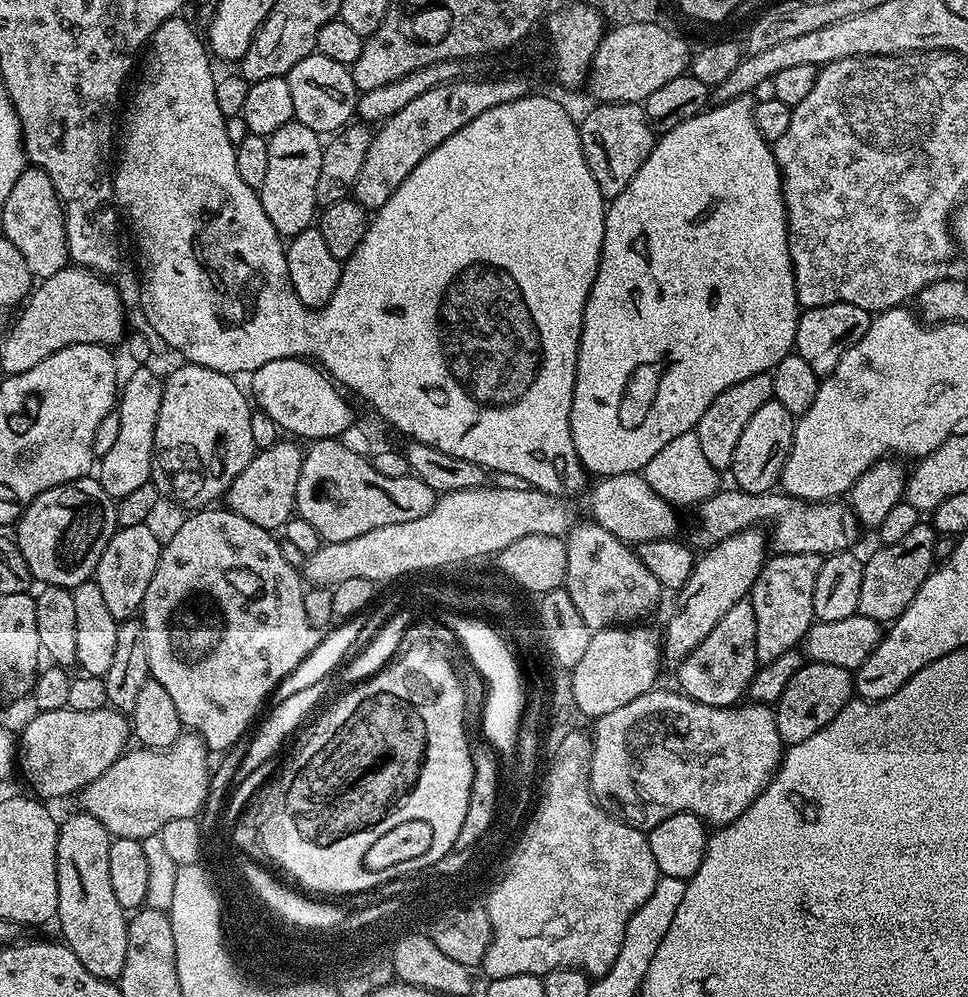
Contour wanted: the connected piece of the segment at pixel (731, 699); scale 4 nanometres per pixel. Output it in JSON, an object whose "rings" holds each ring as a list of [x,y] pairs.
{"rings":[[[745,598],[730,606],[726,615],[706,638],[702,638],[699,646],[691,652],[685,660],[681,660],[675,669],[679,691],[689,696],[694,702],[702,702],[706,706],[718,706],[719,708],[731,708],[737,705],[747,693],[751,680],[758,669],[756,658],[756,623],[754,622],[754,606],[751,599]]]}

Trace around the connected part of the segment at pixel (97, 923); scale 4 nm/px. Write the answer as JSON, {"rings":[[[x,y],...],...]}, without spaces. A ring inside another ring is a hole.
{"rings":[[[76,810],[60,824],[58,850],[56,851],[56,873],[58,874],[58,906],[55,919],[60,920],[60,932],[63,943],[99,980],[119,981],[122,966],[126,966],[126,938],[128,937],[129,917],[122,906],[118,906],[118,897],[114,895],[114,886],[110,886],[110,846],[113,837],[90,813]]]}

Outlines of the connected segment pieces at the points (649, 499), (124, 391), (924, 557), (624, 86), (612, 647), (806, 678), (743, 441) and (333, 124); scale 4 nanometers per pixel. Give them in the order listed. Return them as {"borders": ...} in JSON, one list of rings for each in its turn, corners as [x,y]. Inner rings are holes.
{"borders":[[[[631,472],[606,476],[595,481],[592,497],[588,500],[588,508],[592,511],[591,519],[610,534],[623,540],[629,546],[639,546],[647,540],[667,540],[675,537],[677,509],[667,504],[644,481],[643,475]]],[[[136,366],[129,374],[128,381],[123,381],[122,387],[118,392],[118,407],[115,409],[118,414],[118,438],[105,456],[98,460],[98,479],[102,490],[111,496],[113,500],[121,500],[126,494],[133,490],[138,490],[138,486],[149,483],[152,480],[152,459],[154,458],[154,430],[158,426],[158,410],[162,407],[162,390],[164,380],[162,376],[152,369],[152,366]]],[[[920,522],[910,530],[906,538],[877,547],[877,552],[864,560],[862,591],[858,594],[857,613],[881,622],[897,620],[906,610],[906,606],[910,606],[914,594],[918,594],[922,582],[933,570],[932,551],[937,537],[931,523]]],[[[620,22],[617,28],[609,27],[596,48],[592,64],[588,68],[586,89],[593,96],[593,101],[602,104],[639,104],[643,105],[654,90],[666,86],[670,78],[678,78],[689,71],[690,49],[683,35],[677,31],[663,29],[662,26]]],[[[617,626],[593,631],[586,654],[578,666],[570,670],[572,700],[584,716],[595,718],[634,702],[642,694],[657,687],[656,675],[662,665],[662,636],[659,631],[644,626]]],[[[805,663],[791,678],[774,708],[780,739],[790,745],[810,738],[843,710],[853,694],[854,678],[849,669],[830,663]]],[[[771,399],[766,402],[750,418],[746,430],[742,430],[742,438],[738,438],[738,446],[734,446],[734,462],[730,469],[735,487],[743,492],[758,494],[759,492],[771,492],[777,487],[780,472],[784,468],[786,458],[790,454],[790,446],[794,438],[796,420],[786,406],[782,406]]],[[[313,54],[302,58],[298,66],[290,69],[286,79],[290,86],[290,99],[294,102],[294,119],[302,122],[302,126],[310,126],[310,130],[321,134],[335,134],[357,115],[358,93],[349,65]]]]}

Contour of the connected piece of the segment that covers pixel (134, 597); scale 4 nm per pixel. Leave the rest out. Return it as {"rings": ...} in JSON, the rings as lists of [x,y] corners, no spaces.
{"rings":[[[148,524],[117,528],[106,550],[102,550],[102,558],[96,567],[96,585],[98,590],[102,590],[102,598],[106,601],[110,614],[114,614],[118,622],[133,619],[143,609],[146,586],[150,586],[150,578],[154,578],[154,570],[160,561],[162,540],[150,529]]]}

